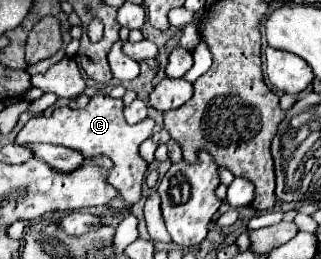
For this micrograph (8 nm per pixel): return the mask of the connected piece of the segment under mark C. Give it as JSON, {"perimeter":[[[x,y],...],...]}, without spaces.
{"perimeter":[[[98,93],[90,99],[86,109],[70,109],[60,107],[52,111],[52,117],[34,117],[30,119],[22,131],[16,135],[16,145],[28,143],[52,143],[80,151],[84,157],[108,155],[114,161],[114,169],[110,171],[110,183],[120,191],[120,197],[132,207],[142,197],[142,181],[148,169],[148,163],[138,155],[138,147],[144,139],[152,137],[154,119],[144,119],[138,125],[128,125],[122,115],[124,103],[122,99],[114,99],[106,93]]]}

